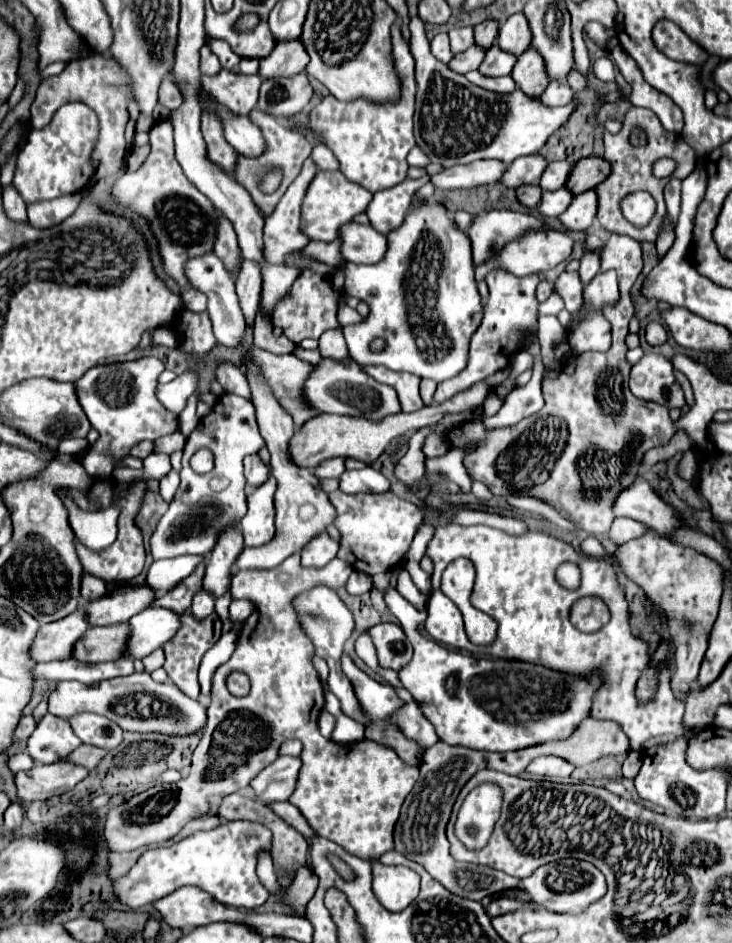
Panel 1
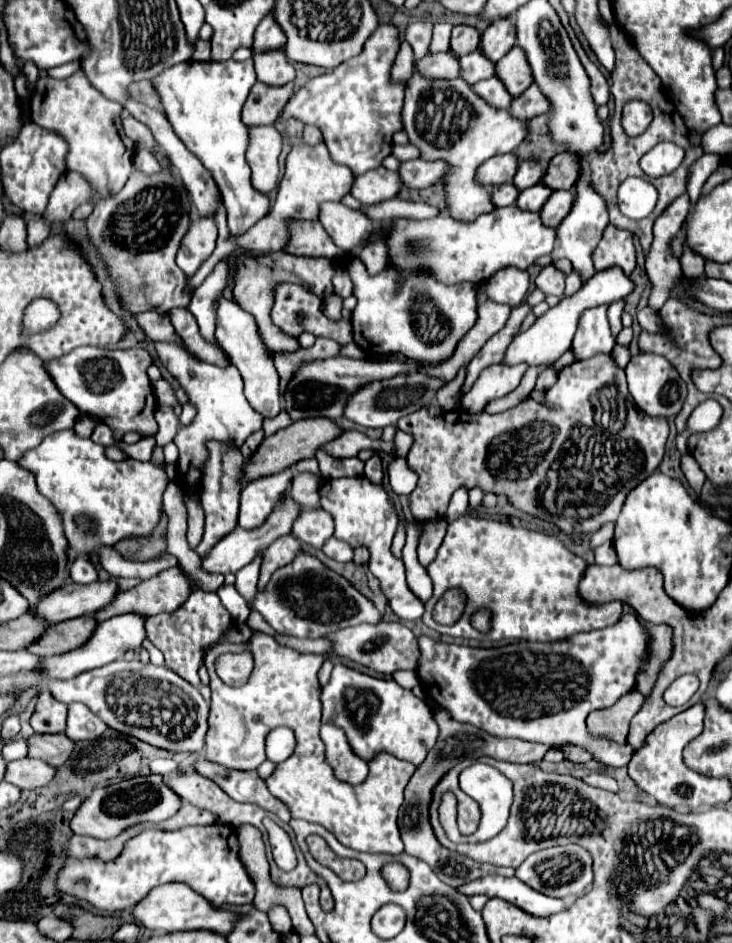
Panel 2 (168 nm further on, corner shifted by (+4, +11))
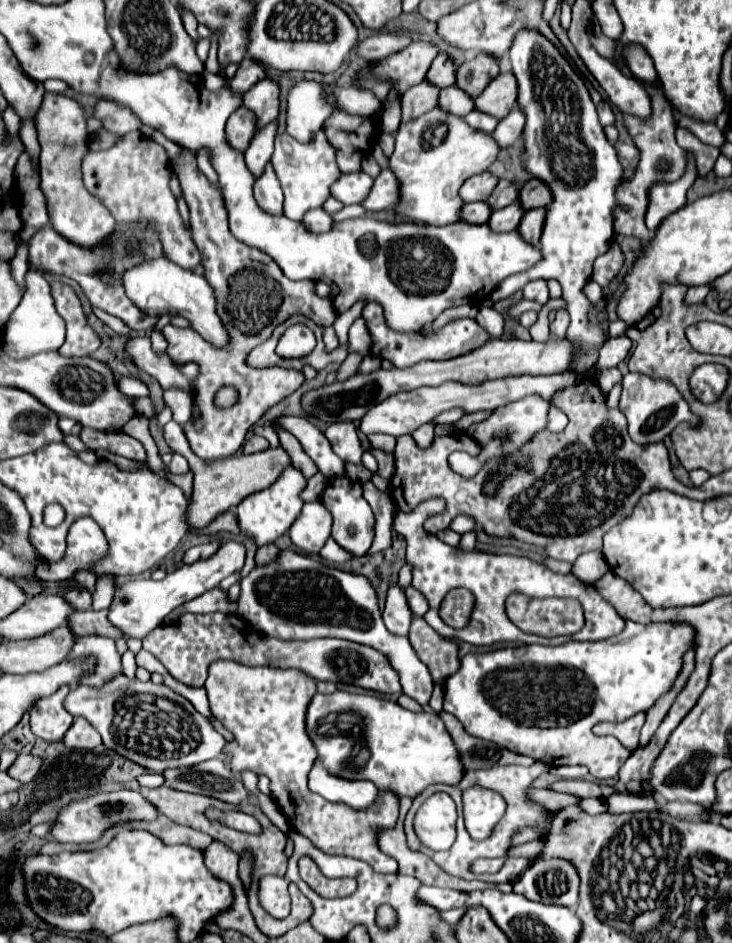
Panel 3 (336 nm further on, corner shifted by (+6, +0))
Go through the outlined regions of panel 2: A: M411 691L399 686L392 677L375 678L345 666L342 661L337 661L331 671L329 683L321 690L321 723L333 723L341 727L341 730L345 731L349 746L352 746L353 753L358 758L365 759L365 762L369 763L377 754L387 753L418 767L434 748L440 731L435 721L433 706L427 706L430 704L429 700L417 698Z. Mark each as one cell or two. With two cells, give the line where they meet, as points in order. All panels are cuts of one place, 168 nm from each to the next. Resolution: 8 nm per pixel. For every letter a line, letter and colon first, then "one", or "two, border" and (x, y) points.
A: one

